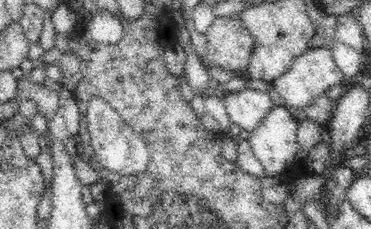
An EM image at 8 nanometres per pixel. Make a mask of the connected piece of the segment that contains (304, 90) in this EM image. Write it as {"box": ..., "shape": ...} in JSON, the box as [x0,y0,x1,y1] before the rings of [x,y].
{"box":[273,45,346,110],"shape":[[[324,45],[306,50],[300,57],[294,59],[290,67],[280,77],[273,79],[273,85],[280,94],[282,103],[294,110],[305,109],[315,97],[326,93],[332,85],[340,83],[346,83],[346,79],[332,59],[332,52]]]}

